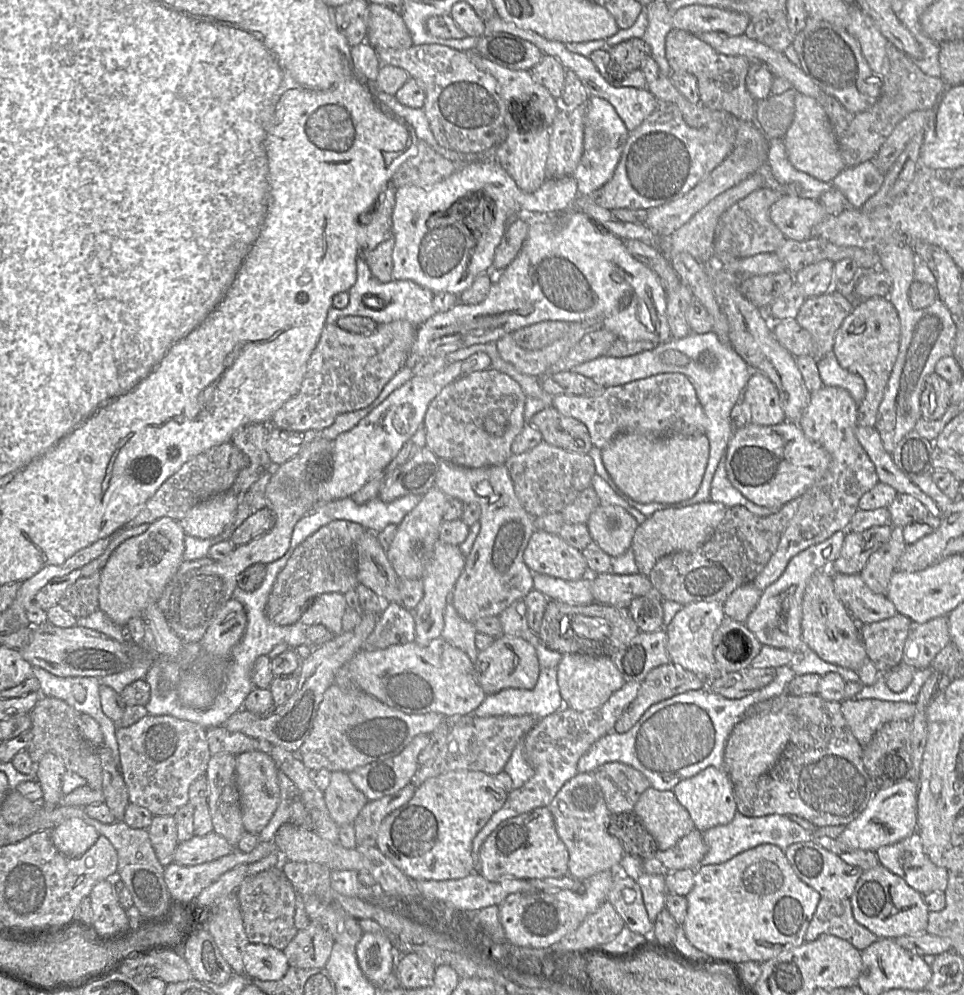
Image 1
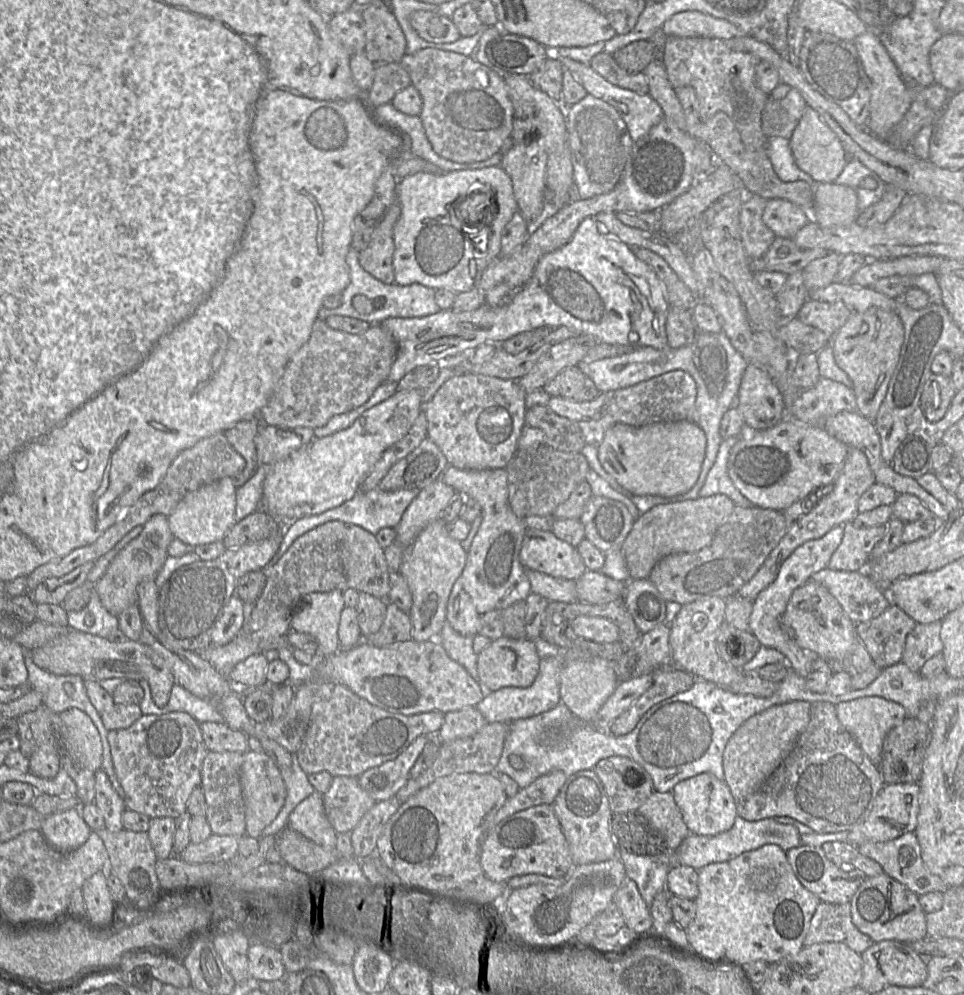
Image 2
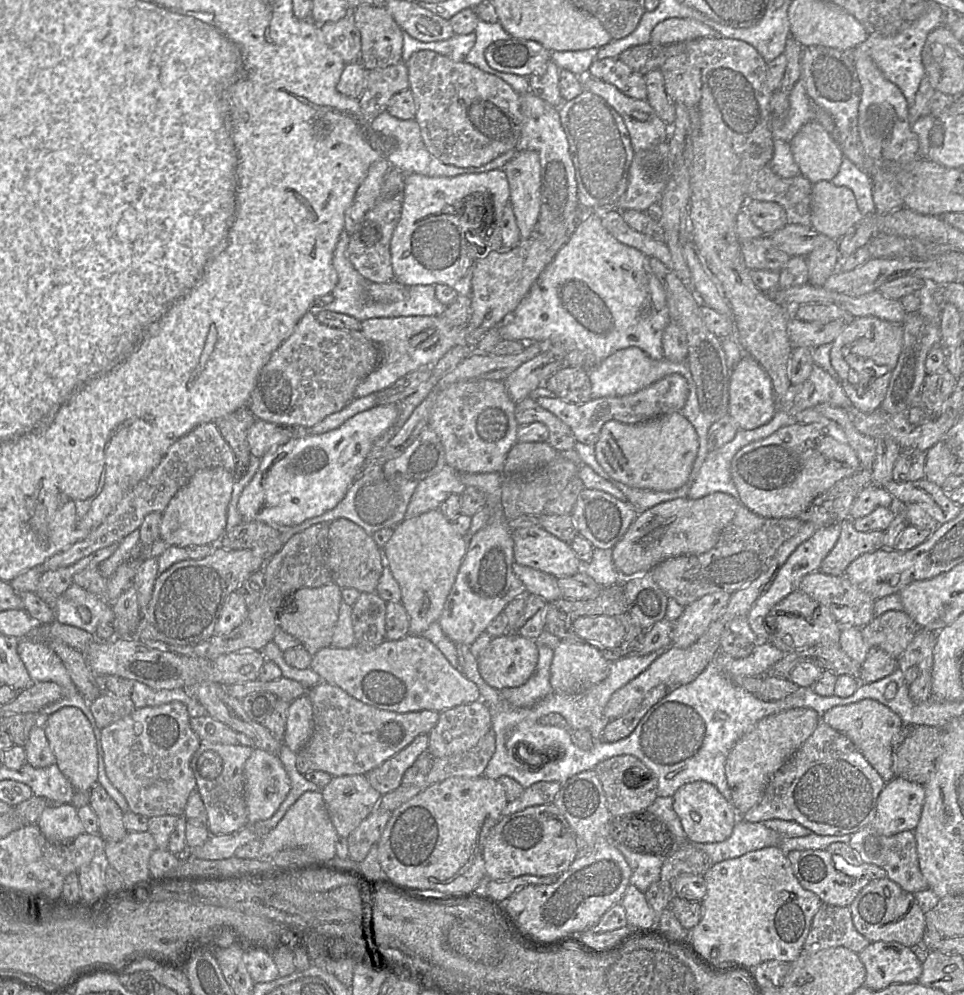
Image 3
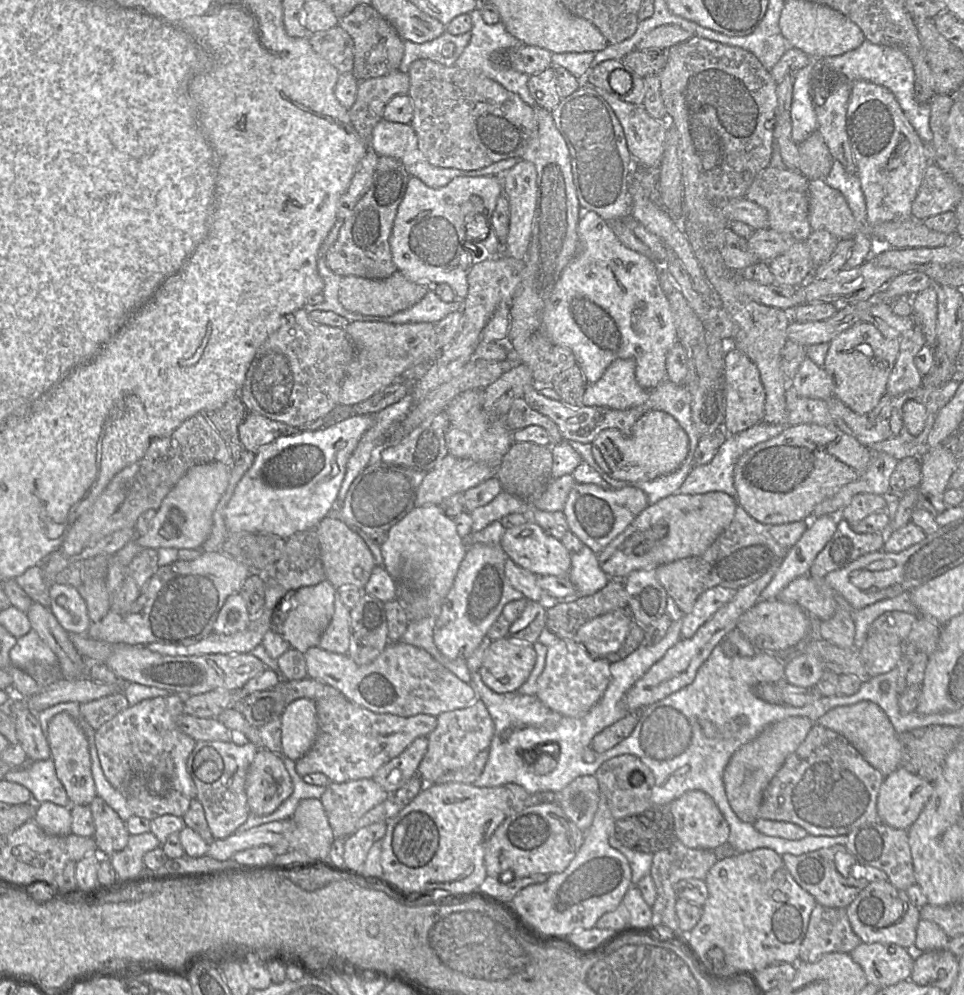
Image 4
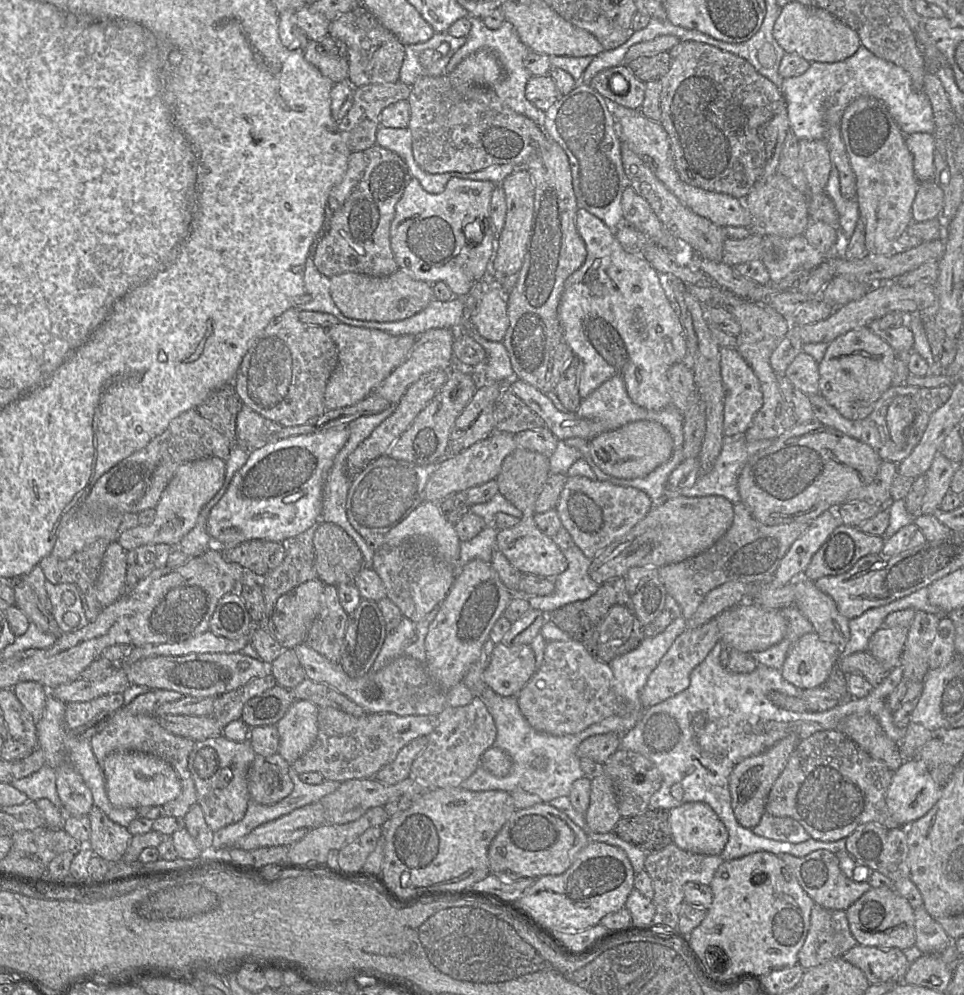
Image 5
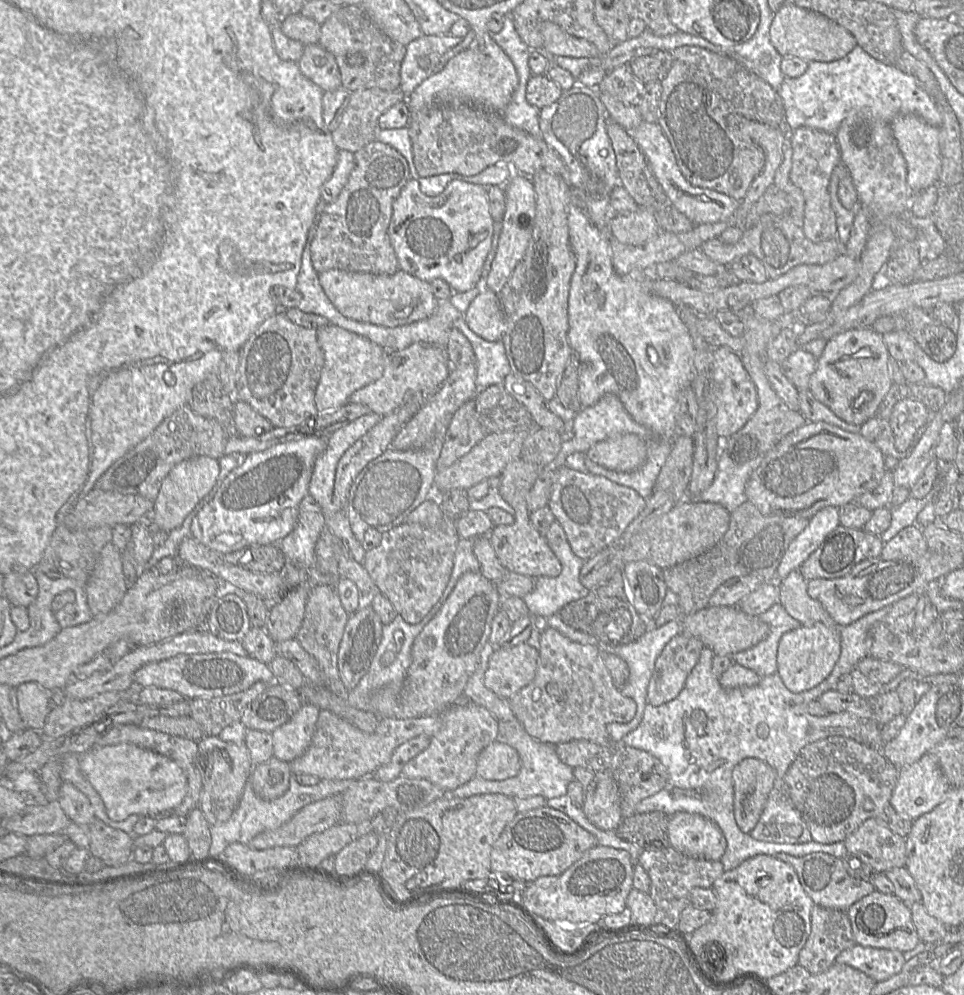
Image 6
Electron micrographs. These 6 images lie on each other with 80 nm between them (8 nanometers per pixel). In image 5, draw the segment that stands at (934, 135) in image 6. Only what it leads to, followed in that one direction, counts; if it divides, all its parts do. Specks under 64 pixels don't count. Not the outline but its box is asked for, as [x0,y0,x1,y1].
[905,133,934,183]

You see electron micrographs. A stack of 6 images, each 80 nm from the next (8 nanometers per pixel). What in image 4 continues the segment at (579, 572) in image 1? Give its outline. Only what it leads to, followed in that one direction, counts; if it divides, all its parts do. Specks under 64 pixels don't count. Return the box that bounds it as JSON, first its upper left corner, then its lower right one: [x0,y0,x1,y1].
[500,518,571,576]

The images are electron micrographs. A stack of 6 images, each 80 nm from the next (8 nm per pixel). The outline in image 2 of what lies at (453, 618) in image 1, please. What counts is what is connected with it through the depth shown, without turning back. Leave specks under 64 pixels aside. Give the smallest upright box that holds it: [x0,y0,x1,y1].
[438,621,479,682]

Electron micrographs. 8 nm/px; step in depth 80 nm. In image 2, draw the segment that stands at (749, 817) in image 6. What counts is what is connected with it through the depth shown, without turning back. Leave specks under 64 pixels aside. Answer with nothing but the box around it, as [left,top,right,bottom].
[723,701,811,802]

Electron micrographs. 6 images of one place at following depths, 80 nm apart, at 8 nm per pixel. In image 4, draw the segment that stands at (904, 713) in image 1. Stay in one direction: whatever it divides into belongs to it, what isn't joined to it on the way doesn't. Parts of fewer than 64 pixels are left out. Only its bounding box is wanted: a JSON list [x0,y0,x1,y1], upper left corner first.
[817,700,901,777]

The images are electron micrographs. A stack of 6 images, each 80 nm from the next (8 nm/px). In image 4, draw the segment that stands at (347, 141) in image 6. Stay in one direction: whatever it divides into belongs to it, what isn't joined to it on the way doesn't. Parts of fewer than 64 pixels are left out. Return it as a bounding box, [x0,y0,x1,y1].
[349,69,409,146]

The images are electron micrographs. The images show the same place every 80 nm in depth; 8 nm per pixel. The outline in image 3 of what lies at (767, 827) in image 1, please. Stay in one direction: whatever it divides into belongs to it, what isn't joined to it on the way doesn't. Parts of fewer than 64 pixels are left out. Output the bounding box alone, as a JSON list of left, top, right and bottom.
[694,819,782,864]

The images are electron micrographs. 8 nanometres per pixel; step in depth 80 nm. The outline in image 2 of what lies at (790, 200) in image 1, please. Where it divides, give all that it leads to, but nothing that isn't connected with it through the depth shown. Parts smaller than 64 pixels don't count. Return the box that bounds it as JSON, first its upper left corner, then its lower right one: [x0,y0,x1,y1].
[763,199,812,238]

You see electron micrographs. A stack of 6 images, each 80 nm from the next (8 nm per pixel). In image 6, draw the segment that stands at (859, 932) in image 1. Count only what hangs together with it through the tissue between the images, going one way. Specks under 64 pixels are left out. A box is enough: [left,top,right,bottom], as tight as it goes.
[798,904,856,975]

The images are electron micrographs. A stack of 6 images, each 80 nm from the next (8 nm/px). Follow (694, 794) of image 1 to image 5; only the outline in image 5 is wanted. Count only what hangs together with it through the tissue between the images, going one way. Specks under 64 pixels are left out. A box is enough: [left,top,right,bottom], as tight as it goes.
[669,802,728,855]

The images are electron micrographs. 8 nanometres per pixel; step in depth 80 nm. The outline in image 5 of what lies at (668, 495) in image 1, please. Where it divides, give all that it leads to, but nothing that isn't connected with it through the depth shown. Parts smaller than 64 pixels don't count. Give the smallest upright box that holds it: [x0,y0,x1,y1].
[589,420,673,479]

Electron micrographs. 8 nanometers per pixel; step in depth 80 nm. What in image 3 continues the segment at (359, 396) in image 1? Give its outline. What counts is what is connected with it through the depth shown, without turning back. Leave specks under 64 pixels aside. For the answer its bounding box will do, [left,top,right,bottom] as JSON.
[248,311,381,428]

